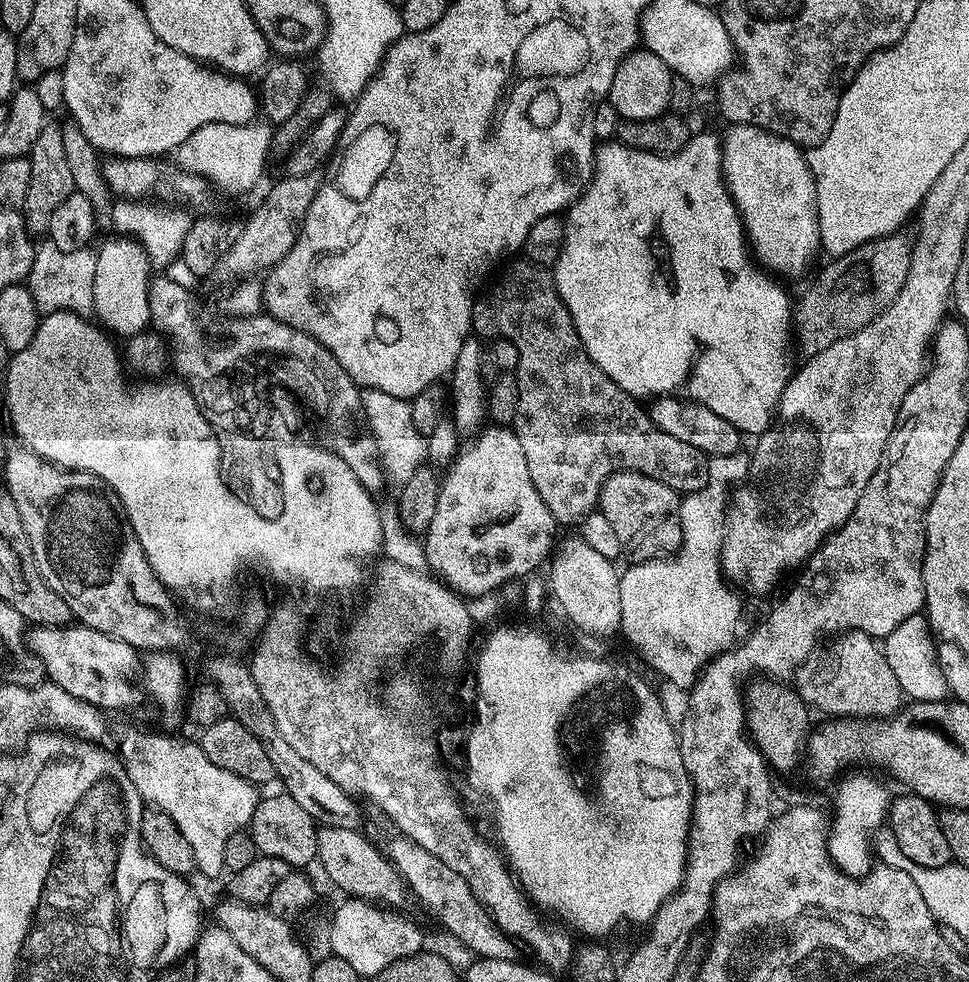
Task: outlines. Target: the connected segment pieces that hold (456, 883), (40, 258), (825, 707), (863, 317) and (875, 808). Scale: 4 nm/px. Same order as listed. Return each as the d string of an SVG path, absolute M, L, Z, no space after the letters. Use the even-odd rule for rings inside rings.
M396 838L396 841L386 848L386 854L398 869L411 893L413 890L420 899L425 900L453 938L461 940L470 951L476 952L472 954L486 960L517 959L517 941L496 924L491 912L476 897L474 890L470 890L466 878L462 878L458 870L450 870L446 862L434 858L430 850L422 850L422 846L418 846L412 840Z
M50 239L42 242L37 245L35 260L26 281L35 300L36 308L42 314L72 312L85 318L89 317L94 309L96 252L89 247L80 248L78 251L66 251L59 249Z
M855 630L841 631L833 640L836 641L829 648L813 651L794 673L795 690L809 709L816 711L817 708L828 718L887 718L896 715L902 707L902 691L894 670L884 657L883 647L873 637Z
M903 235L884 236L881 240L871 240L858 246L850 254L837 256L827 261L828 265L816 276L816 281L804 292L804 297L794 304L794 344L800 347L801 357L807 358L826 350L826 346L834 346L842 338L850 334L858 334L862 326L870 326L874 318L878 318L898 298L902 286L906 282L906 274L910 274L912 254L909 245L904 245Z
M852 776L849 780L839 781L840 789L836 792L836 818L833 817L830 833L828 837L828 852L836 866L842 869L849 876L861 877L871 871L872 859L871 848L872 839L877 828L881 827L885 819L890 803L890 792L887 792L876 780L871 780L868 776Z

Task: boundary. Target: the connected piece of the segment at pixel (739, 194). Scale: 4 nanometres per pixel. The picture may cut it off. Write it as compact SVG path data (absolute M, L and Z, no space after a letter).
M733 124L727 130L728 133L723 133L720 149L724 183L728 186L732 201L736 203L736 211L744 223L746 240L755 259L777 277L796 276L799 272L806 271L811 266L816 252L818 256L821 251L820 222L816 209L816 179L812 176L807 155L800 145L792 144L785 136L776 136L753 124Z

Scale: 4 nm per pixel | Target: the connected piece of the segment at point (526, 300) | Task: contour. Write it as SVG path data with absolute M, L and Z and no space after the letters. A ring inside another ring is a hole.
M523 262L524 264L512 264L496 281L492 284L492 289L485 296L477 295L472 306L472 332L496 332L497 337L505 340L512 340L514 346L518 346L518 366L515 375L518 382L518 408L514 421L514 431L518 442L522 442L522 454L526 454L526 467L530 470L530 482L534 482L534 490L542 497L542 502L552 511L552 517L561 525L568 524L571 520L583 521L589 513L599 505L600 488L608 476L613 476L621 470L626 472L641 472L644 476L654 478L666 486L670 486L678 494L697 492L708 485L710 479L709 455L695 446L690 446L688 442L674 438L652 423L649 413L644 408L640 409L637 397L625 394L607 374L600 369L596 363L588 357L588 352L584 349L584 343L580 341L578 330L570 318L570 310L562 302L562 298L556 289L556 281L553 273L547 267Z

